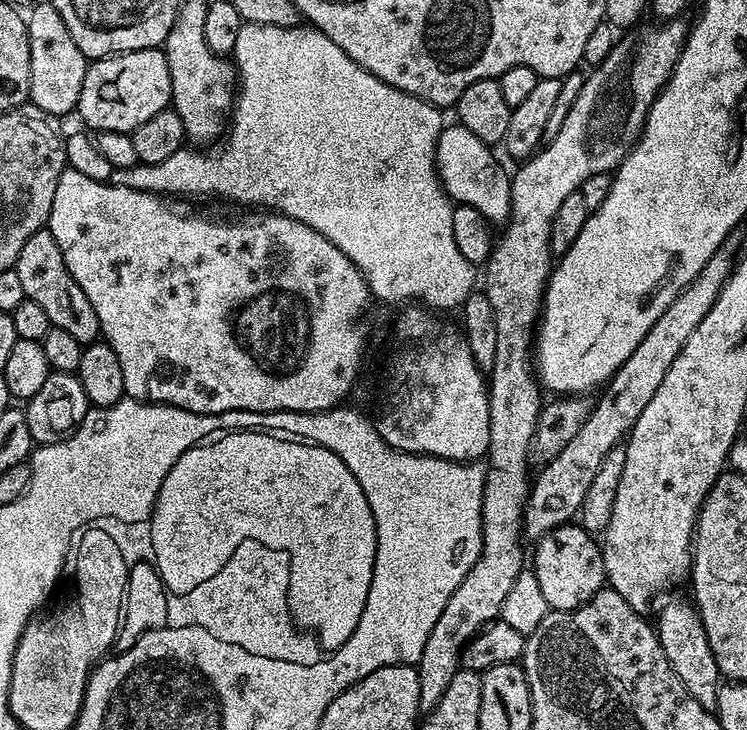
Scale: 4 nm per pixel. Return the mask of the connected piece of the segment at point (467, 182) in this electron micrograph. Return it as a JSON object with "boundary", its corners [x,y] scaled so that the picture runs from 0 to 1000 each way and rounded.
{"boundary":[[[601,168],[589,179],[584,196],[584,237],[601,274],[610,279],[628,279],[651,297],[655,307],[669,310],[677,301],[677,236],[669,232],[660,204],[645,189],[639,189],[624,173]]]}

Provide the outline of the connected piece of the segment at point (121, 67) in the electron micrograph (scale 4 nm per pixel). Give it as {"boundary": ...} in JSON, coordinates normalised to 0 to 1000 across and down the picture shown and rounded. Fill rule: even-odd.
{"boundary":[[[191,66],[183,71],[163,71],[119,86],[115,107],[110,112],[104,159],[119,170],[119,177],[129,181],[174,184],[190,173],[190,167],[206,162],[206,156],[226,147],[229,141],[228,90],[222,90],[218,70],[214,66]]]}

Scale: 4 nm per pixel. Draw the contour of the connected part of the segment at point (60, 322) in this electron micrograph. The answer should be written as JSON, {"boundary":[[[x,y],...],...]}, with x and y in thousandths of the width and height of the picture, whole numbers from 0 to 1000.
{"boundary":[[[55,315],[37,327],[35,337],[29,337],[29,348],[24,348],[20,368],[33,407],[51,414],[51,419],[62,425],[62,436],[67,436],[71,449],[88,452],[88,458],[98,460],[110,474],[135,464],[131,430],[126,430],[126,419],[120,419],[115,403],[110,403],[110,392],[104,392],[88,370],[83,342],[78,342],[78,332],[72,332],[68,318]]]}

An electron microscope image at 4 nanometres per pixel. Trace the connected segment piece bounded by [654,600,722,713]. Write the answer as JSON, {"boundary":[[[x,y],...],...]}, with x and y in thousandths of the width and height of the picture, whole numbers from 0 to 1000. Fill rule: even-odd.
{"boundary":[[[894,822],[884,833],[884,840],[876,848],[878,873],[892,896],[892,907],[908,923],[913,940],[924,945],[924,956],[934,962],[950,977],[957,977],[961,962],[961,945],[967,927],[961,918],[961,907],[956,907],[956,890],[950,890],[950,874],[945,874],[945,863],[940,858],[937,840],[932,837],[930,826],[916,822]]]}

